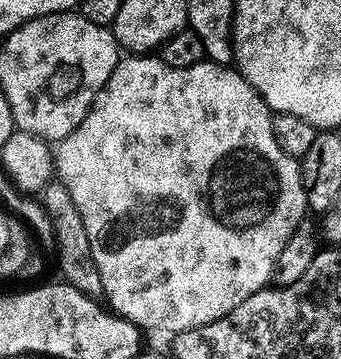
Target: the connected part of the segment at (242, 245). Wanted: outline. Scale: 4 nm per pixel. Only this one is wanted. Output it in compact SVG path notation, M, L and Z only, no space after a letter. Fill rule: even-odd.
M125 55L120 58L115 67L115 71L111 71L111 75L107 79L107 83L97 92L97 98L93 100L93 105L87 111L87 115L79 123L79 127L75 127L75 131L71 131L71 135L67 135L62 141L56 142L55 145L55 177L56 180L63 183L63 187L67 187L67 191L71 195L71 199L75 201L75 207L79 207L79 215L83 219L83 227L87 227L87 239L91 239L91 255L94 263L98 267L98 273L102 279L102 287L104 289L104 300L109 300L108 308L119 317L126 317L128 321L132 321L134 325L142 330L148 329L166 329L169 335L190 329L191 327L199 327L203 323L211 323L215 319L219 319L223 315L227 315L235 307L239 307L239 303L243 303L243 299L247 299L253 293L257 293L260 289L266 288L270 284L272 275L272 267L269 261L279 259L280 252L283 251L284 245L288 243L292 235L306 219L307 206L305 204L305 188L301 182L301 167L298 158L287 155L283 151L283 147L279 147L279 143L275 143L275 131L273 130L273 113L269 105L261 96L251 87L251 83L247 83L247 79L242 73L238 73L236 68L229 65L216 65L214 61L208 59L200 61L195 67L171 67L166 61L161 60L157 55Z

